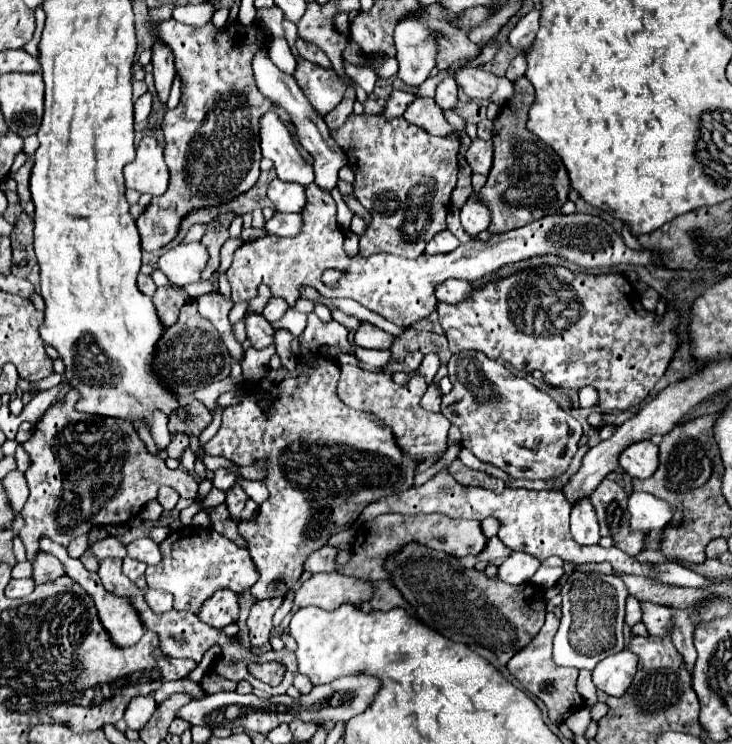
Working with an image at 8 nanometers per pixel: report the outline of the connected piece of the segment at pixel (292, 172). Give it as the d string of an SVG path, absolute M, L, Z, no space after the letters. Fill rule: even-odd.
M275 111L261 119L261 151L277 169L277 179L285 183L299 183L309 187L313 183L313 167L301 157L287 127L279 121Z

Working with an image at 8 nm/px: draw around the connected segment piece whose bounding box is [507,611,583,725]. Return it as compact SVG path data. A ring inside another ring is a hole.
M549 611L547 613L547 621L545 625L541 627L541 631L535 635L535 639L525 647L521 649L521 653L517 653L509 663L507 663L507 669L509 673L535 697L539 697L547 709L549 709L549 719L551 723L559 725L563 723L571 713L575 713L577 709L583 707L583 699L581 695L577 693L575 689L575 683L577 683L577 669L569 669L569 667L559 667L553 663L551 659L551 649L553 649L553 637L557 633L557 625L559 625L559 619Z

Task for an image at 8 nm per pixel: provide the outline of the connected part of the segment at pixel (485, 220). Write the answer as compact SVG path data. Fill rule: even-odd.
M471 195L467 199L467 203L461 207L461 225L465 229L465 233L475 239L481 231L485 231L491 223L491 215L489 209L479 201L477 195Z

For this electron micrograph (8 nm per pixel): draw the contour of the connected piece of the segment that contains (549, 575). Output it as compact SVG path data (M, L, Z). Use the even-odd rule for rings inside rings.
M539 567L537 569L537 573L533 575L533 579L531 579L531 583L533 585L539 585L541 589L549 589L549 587L553 587L555 583L557 583L557 579L563 575L563 569L561 567Z

